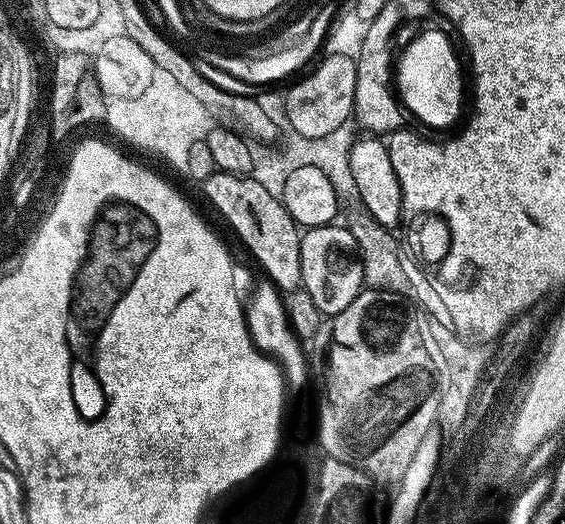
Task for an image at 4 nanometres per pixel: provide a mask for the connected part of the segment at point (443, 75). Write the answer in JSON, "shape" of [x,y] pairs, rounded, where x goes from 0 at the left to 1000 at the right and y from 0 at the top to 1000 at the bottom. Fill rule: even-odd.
{"shape":[[[752,55],[719,86],[708,109],[704,103],[699,168],[708,198],[726,221],[738,223],[749,237],[766,246],[788,246],[807,233],[809,239],[821,218],[819,166],[823,174],[812,113],[788,61]]]}

